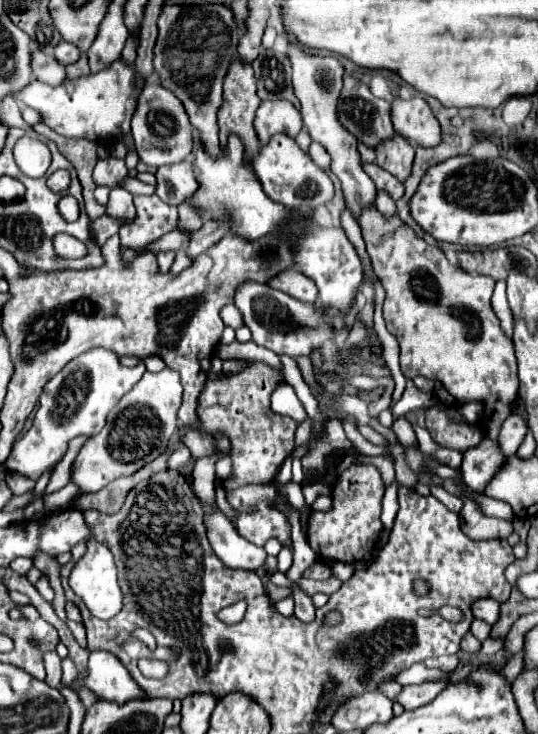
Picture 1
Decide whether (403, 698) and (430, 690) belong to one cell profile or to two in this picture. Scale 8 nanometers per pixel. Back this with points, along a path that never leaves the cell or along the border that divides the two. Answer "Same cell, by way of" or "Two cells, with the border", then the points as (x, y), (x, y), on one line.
Same cell, by way of (418, 701)

